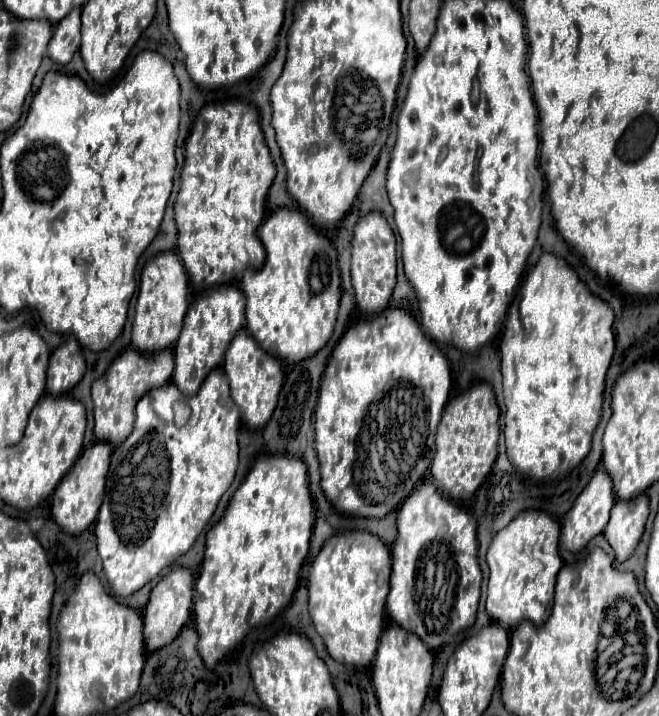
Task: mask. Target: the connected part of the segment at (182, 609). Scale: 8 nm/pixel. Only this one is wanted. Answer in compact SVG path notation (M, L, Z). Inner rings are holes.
M177 567L175 571L171 571L163 581L159 581L149 597L149 603L143 611L143 643L147 651L157 651L165 645L169 645L179 633L181 629L187 625L189 615L191 615L191 605L193 605L193 575L189 569Z

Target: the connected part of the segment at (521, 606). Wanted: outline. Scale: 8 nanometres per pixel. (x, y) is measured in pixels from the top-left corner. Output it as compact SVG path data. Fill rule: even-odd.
M523 511L521 515L517 515L517 519L513 519L513 523L505 527L505 531L499 531L493 537L487 553L487 563L491 571L487 583L487 613L493 621L507 627L517 627L521 621L531 621L539 627L549 619L555 579L559 569L563 567L563 561L559 557L559 523L553 517L543 511Z

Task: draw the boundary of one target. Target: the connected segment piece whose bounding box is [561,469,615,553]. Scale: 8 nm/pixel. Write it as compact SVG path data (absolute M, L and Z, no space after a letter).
M597 469L595 475L591 477L591 481L587 483L587 487L583 489L583 493L577 497L575 505L571 507L571 511L565 515L563 525L561 525L561 547L573 553L579 553L593 537L601 535L605 525L609 523L609 511L615 505L615 495L613 495L613 483L609 483L609 475L605 475L605 471Z

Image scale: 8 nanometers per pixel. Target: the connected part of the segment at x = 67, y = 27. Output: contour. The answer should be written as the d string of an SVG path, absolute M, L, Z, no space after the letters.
M75 7L55 27L47 55L59 65L67 65L73 59L73 53L79 49L79 43L81 43L81 9Z

